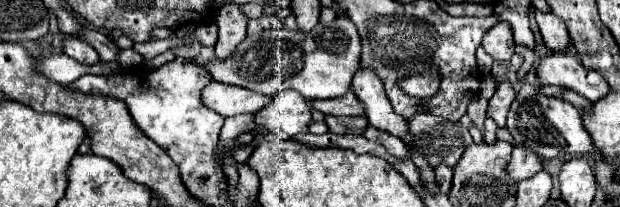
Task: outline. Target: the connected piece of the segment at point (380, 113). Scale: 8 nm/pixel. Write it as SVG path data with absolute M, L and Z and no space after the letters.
M360 66L356 70L356 76L352 78L352 90L364 102L366 116L372 126L382 128L382 130L402 138L404 142L412 140L408 124L404 122L402 116L398 116L392 110L392 104L384 92L384 82L376 76L376 72Z

